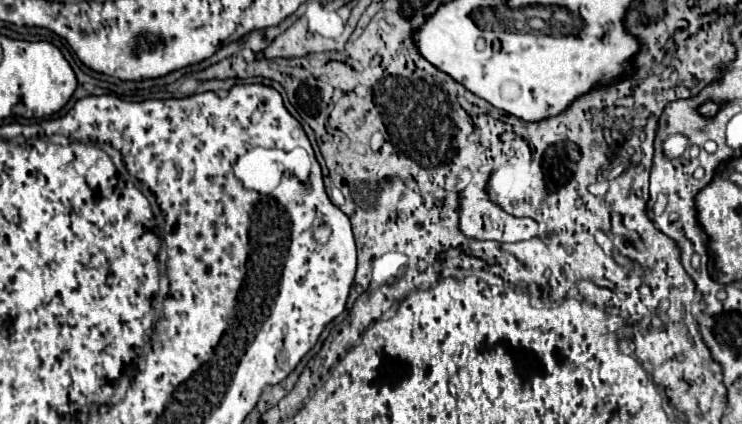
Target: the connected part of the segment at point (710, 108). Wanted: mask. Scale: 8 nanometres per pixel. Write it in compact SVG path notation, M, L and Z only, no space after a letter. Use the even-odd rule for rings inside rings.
M707 100L705 104L697 106L697 108L695 108L695 112L697 112L699 116L705 116L705 118L713 118L713 116L719 112L719 108L721 108L721 104L719 104L719 102Z

